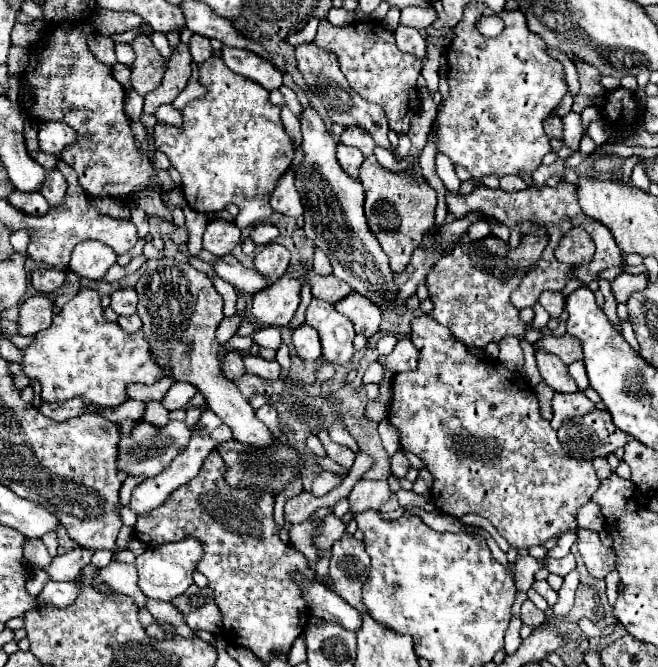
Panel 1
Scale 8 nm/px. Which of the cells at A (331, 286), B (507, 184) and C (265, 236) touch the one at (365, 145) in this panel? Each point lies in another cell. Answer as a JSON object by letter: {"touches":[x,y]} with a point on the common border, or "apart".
{"A":"apart","B":"apart","C":"apart"}

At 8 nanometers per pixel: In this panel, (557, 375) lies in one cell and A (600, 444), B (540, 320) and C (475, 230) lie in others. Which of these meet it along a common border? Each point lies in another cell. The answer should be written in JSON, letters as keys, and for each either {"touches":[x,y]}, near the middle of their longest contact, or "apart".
{"A":"apart","B":"apart","C":"apart"}

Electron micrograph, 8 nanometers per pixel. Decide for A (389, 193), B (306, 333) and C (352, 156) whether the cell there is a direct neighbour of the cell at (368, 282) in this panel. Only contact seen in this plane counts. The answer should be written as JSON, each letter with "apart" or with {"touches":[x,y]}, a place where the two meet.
{"A":{"touches":[371,230]},"B":"apart","C":{"touches":[341,166]}}

